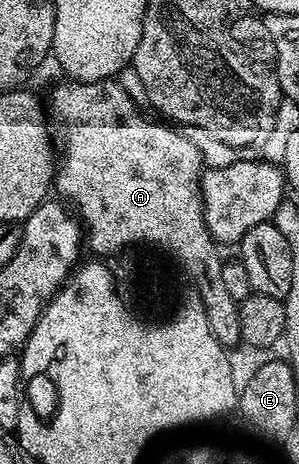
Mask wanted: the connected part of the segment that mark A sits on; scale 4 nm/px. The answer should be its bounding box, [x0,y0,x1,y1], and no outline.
[50,80,242,348]

